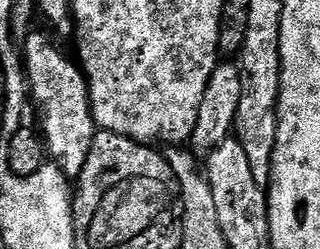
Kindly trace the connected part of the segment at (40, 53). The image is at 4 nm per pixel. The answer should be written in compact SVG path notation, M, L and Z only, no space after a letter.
M33 31L23 40L22 58L31 98L42 113L42 133L49 156L59 164L69 179L79 178L98 130L93 121L88 81L84 72L39 31Z

